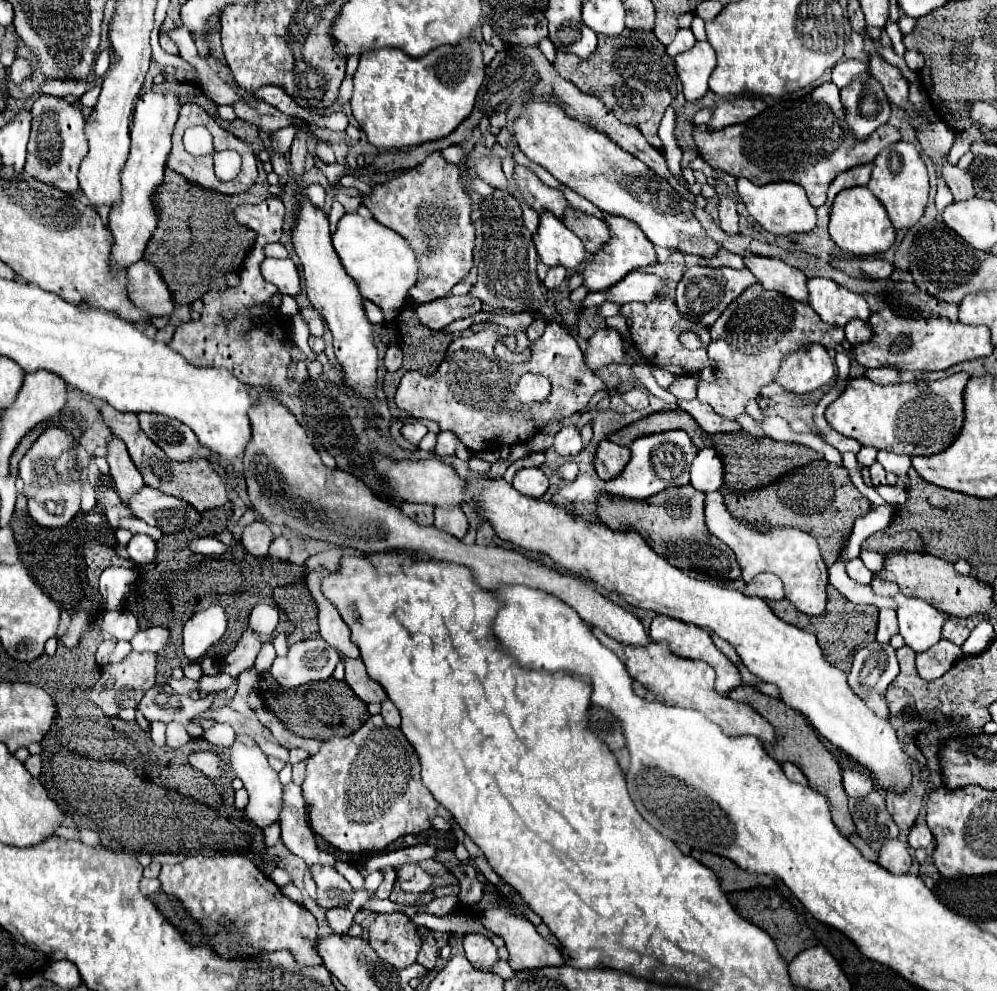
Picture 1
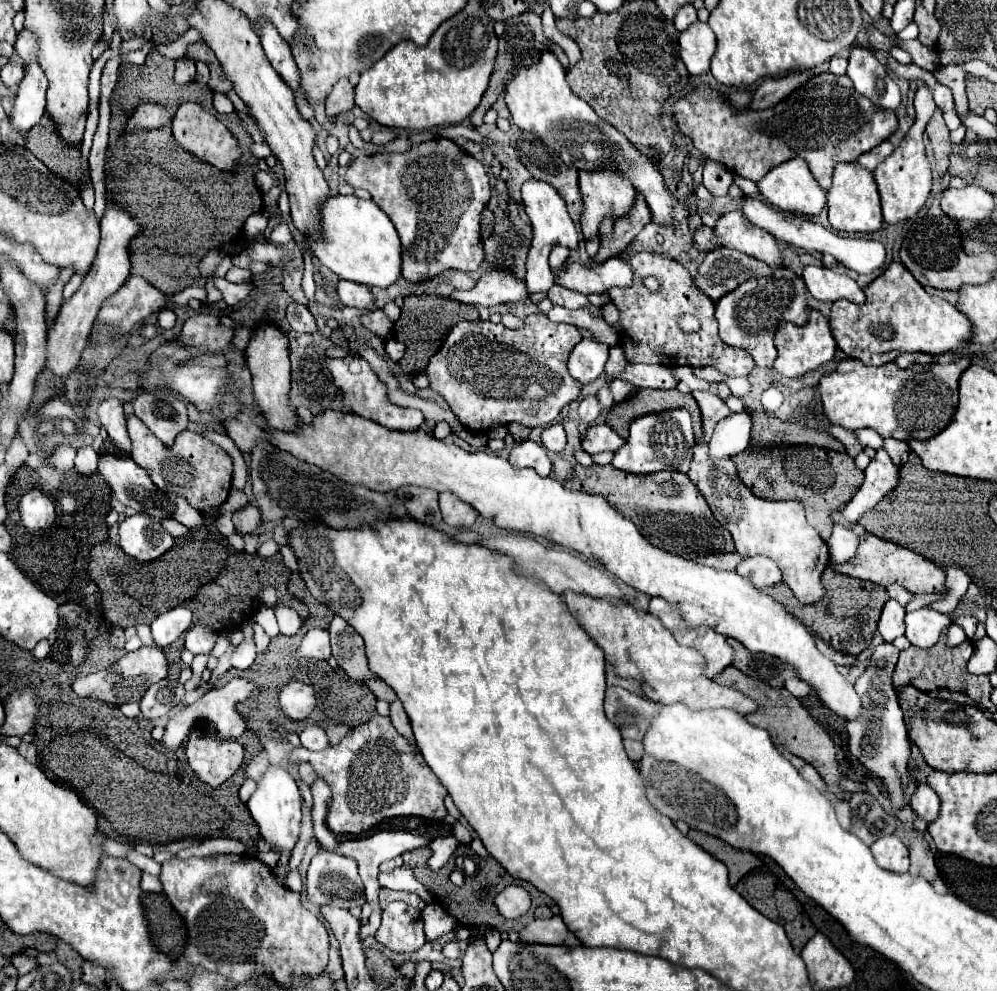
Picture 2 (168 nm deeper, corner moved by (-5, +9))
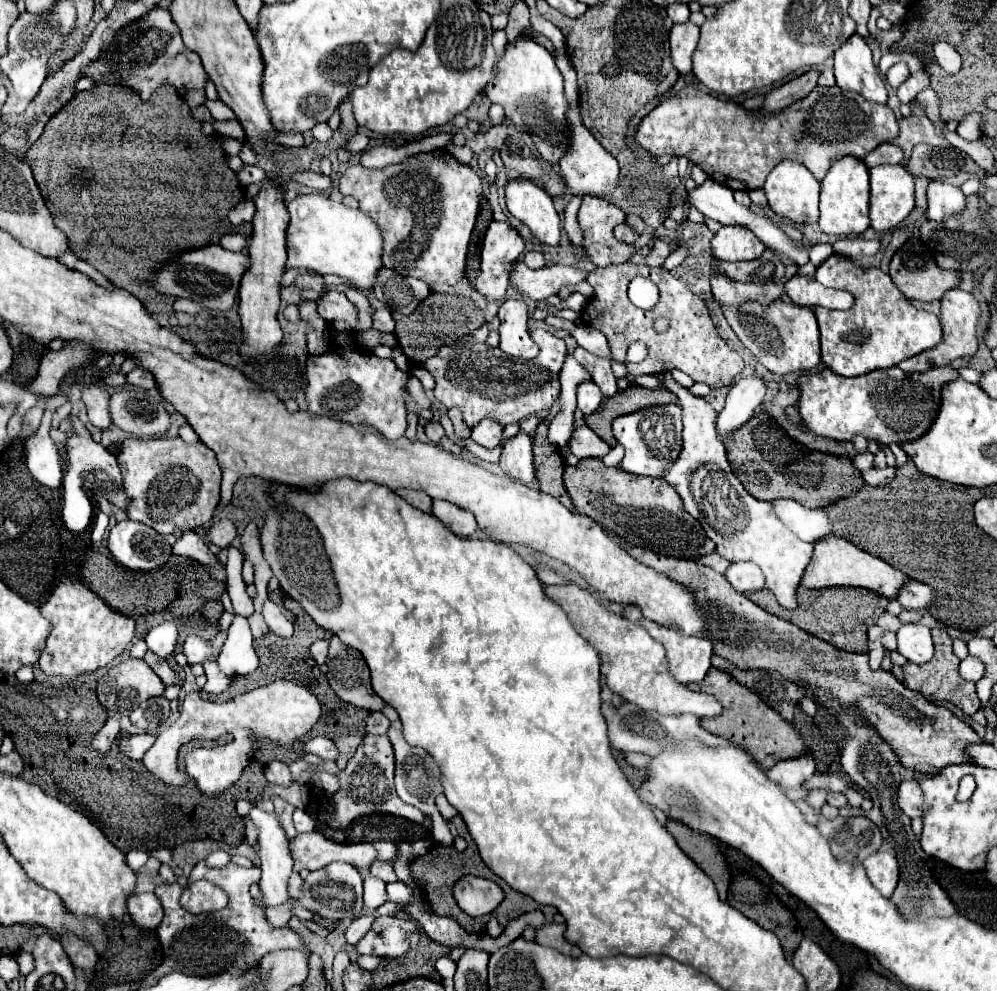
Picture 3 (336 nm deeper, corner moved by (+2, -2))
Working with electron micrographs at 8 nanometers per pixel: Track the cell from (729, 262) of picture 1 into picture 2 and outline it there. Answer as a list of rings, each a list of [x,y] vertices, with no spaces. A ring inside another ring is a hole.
[[[701,226],[701,228],[693,234],[693,244],[695,244],[695,248],[697,248],[699,252],[709,252],[709,250],[713,250],[713,248],[723,246],[723,244],[719,244],[719,242],[715,242],[713,238],[715,238],[713,228]]]

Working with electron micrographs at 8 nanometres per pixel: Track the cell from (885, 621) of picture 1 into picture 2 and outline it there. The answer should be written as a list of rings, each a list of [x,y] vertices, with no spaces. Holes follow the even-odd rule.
[[[889,600],[881,612],[879,634],[885,642],[893,642],[897,636],[905,634],[905,608],[897,600]]]

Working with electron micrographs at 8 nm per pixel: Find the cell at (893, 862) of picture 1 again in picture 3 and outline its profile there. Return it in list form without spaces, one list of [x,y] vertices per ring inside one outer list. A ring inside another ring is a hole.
[[[876,851],[862,865],[866,869],[870,883],[884,897],[890,897],[892,891],[896,889],[896,883],[898,883],[898,861],[896,861],[896,857],[892,853],[886,853],[886,851]]]

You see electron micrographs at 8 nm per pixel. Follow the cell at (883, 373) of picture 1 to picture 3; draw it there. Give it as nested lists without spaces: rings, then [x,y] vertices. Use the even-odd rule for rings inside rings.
[[[950,289],[944,293],[944,297],[940,299],[942,303],[942,313],[940,313],[940,323],[942,323],[942,341],[930,349],[930,351],[922,351],[916,357],[910,357],[902,363],[898,363],[898,367],[906,373],[922,373],[934,367],[944,367],[948,365],[952,359],[956,357],[972,357],[978,351],[978,339],[976,339],[976,325],[978,325],[978,317],[980,317],[980,305],[974,299],[972,293],[966,293],[962,289]]]

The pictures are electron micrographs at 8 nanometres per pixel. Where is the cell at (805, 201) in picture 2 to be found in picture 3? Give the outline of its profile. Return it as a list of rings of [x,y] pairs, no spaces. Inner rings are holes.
[[[780,161],[772,173],[768,175],[766,183],[764,183],[764,191],[768,197],[768,205],[770,209],[780,215],[780,217],[788,217],[794,223],[814,223],[818,221],[818,193],[820,193],[820,183],[816,181],[816,177],[812,177],[812,173],[802,165],[802,163],[794,163],[794,161]]]

